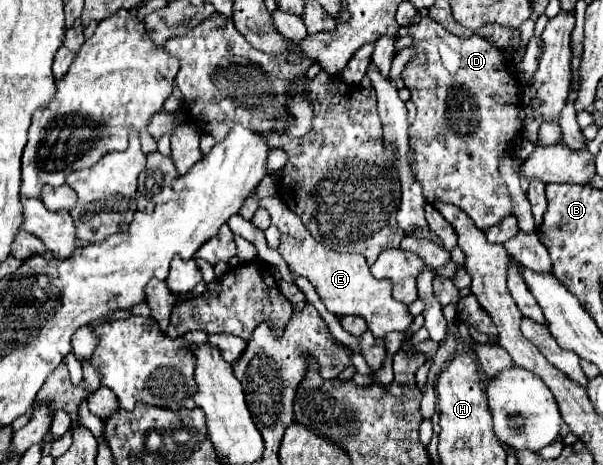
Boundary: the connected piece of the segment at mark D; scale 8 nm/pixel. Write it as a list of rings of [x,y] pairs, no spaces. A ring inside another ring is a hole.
[[[422,16],[418,24],[412,24],[408,34],[414,38],[414,60],[404,66],[402,80],[412,94],[412,102],[418,108],[416,120],[408,128],[412,148],[412,174],[416,182],[420,182],[426,202],[438,200],[444,204],[454,204],[462,208],[480,230],[486,230],[492,224],[500,222],[506,214],[512,214],[510,194],[498,172],[498,160],[514,146],[524,128],[522,120],[518,118],[518,112],[522,108],[518,96],[520,88],[516,80],[504,82],[504,64],[510,60],[482,36],[452,36],[430,16]]]

